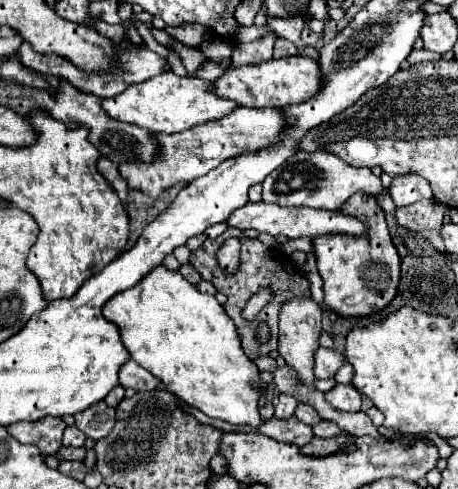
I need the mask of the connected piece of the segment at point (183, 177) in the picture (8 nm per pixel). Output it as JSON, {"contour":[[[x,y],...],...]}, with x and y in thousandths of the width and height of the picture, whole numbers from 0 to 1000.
{"contour":[[[513,221],[496,241],[474,249],[452,249],[430,262],[413,262],[386,274],[338,274],[347,286],[347,319],[330,331],[286,331],[264,335],[260,352],[277,368],[282,384],[308,389],[330,405],[343,405],[360,384],[386,372],[417,372],[430,360],[448,360],[456,348],[478,339],[487,327],[500,327],[522,315],[579,307],[583,299],[600,299],[614,290],[614,270],[622,262],[622,245],[614,225],[566,225],[566,221]]]}

